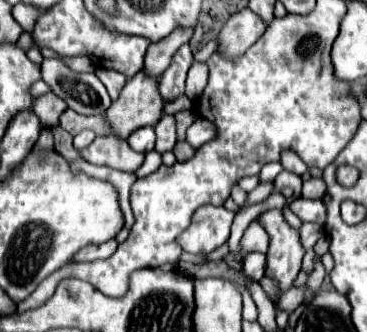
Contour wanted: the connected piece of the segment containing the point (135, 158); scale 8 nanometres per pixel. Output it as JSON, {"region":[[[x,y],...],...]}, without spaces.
{"region":[[[97,137],[91,145],[77,151],[93,165],[105,165],[119,171],[137,171],[145,159],[143,153],[137,153],[129,147],[127,139],[119,137]]]}

